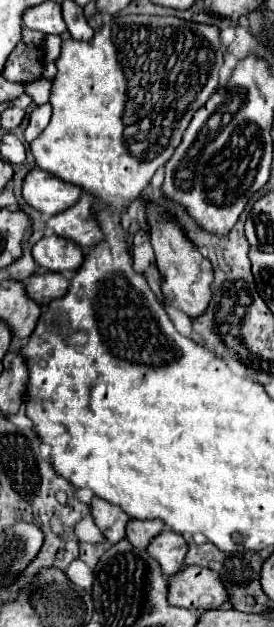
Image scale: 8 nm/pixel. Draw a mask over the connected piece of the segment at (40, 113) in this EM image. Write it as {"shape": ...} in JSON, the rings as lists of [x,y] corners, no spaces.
{"shape":[[[48,103],[38,105],[38,107],[32,109],[32,113],[30,113],[30,123],[28,123],[26,131],[24,131],[24,137],[26,137],[28,143],[34,141],[34,139],[46,129],[46,125],[50,123],[50,113],[52,113],[52,109],[50,109]]]}

